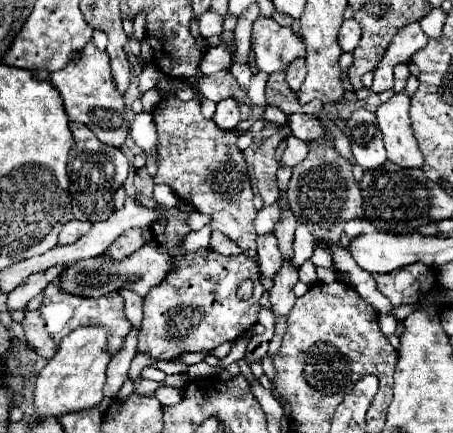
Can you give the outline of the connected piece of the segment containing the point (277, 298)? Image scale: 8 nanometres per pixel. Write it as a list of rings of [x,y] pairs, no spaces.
[[[284,261],[278,277],[274,277],[274,287],[270,289],[270,303],[274,317],[288,317],[296,295],[292,293],[292,285],[298,281],[298,269],[292,269],[290,261]]]

